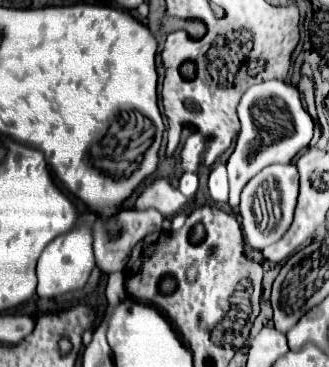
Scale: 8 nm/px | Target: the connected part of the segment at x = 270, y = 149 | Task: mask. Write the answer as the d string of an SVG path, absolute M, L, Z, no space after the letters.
M267 80L247 88L237 106L237 116L241 120L241 132L235 150L227 160L227 164L231 164L231 208L239 206L243 186L259 170L275 162L289 164L313 138L313 120L299 100L299 90L281 80Z

